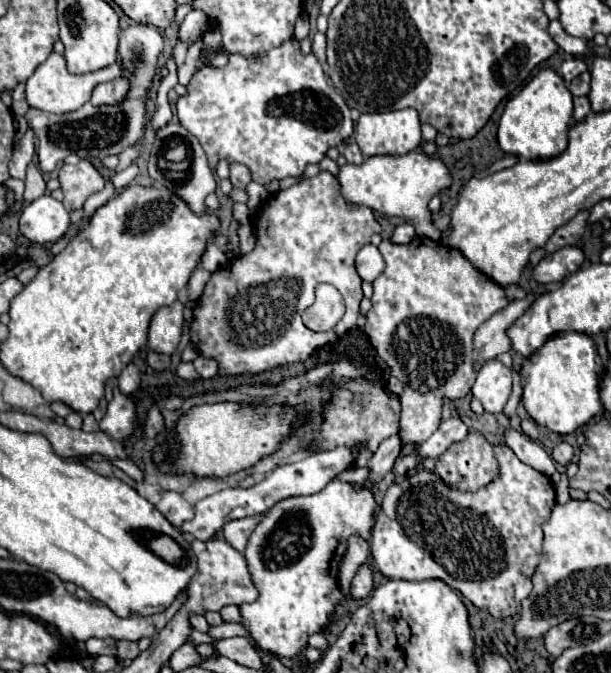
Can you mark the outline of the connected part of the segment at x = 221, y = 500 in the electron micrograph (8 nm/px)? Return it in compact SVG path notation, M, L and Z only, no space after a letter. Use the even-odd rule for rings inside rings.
M337 447L333 451L323 451L323 453L313 453L303 461L291 463L291 465L283 465L277 467L275 471L271 471L263 481L255 483L253 487L233 487L233 489L223 489L215 495L209 495L205 499L201 499L195 505L195 517L191 521L185 521L181 525L181 531L191 533L195 539L199 541L209 541L213 535L217 535L223 525L225 519L233 521L233 519L241 519L241 517L249 517L249 515L257 515L257 513L265 513L269 511L275 503L289 499L289 497L299 497L299 495L311 495L321 491L329 481L333 481L341 471L349 469L355 461L355 451L351 451L349 447Z

